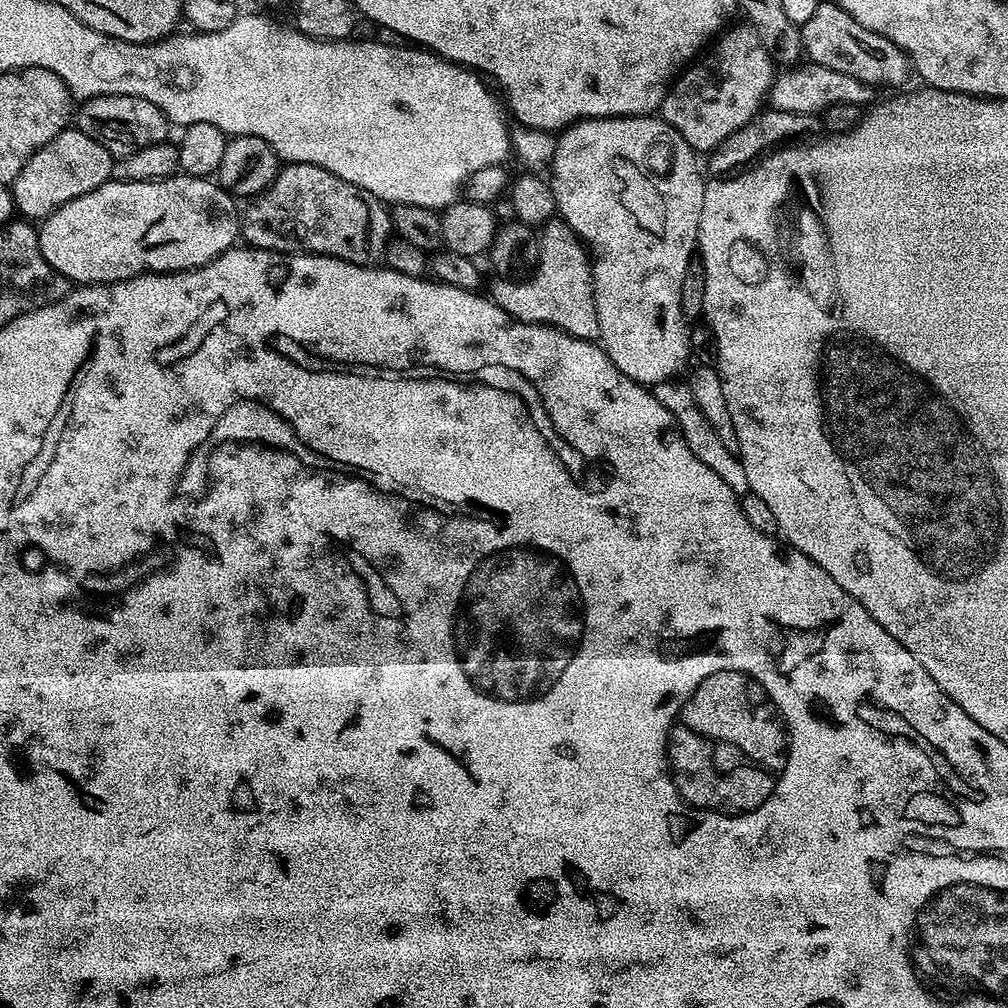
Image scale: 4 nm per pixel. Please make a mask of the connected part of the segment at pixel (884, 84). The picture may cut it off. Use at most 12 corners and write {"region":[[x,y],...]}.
{"region":[[839,3],[799,25],[803,55],[876,90],[910,61]]}

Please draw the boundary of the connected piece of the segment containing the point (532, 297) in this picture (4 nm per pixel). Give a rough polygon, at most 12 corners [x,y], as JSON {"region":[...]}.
{"region":[[565,220],[523,278],[496,278],[513,320],[599,341],[589,249]]}

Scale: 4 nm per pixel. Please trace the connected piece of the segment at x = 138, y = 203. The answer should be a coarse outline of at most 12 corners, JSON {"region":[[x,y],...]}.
{"region":[[215,179],[108,183],[39,225],[73,285],[201,268],[240,236]]}

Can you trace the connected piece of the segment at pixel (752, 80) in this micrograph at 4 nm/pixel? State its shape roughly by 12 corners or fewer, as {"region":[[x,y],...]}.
{"region":[[752,25],[719,37],[658,109],[700,154],[758,115],[774,61]]}

